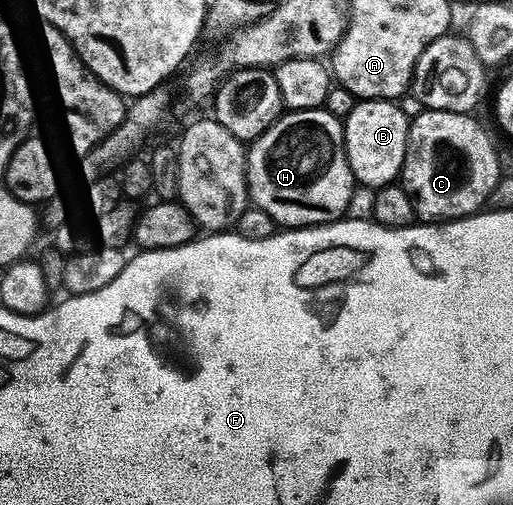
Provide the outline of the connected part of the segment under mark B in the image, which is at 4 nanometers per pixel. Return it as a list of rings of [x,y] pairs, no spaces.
[[[361,99],[354,110],[343,119],[345,127],[345,150],[347,163],[353,172],[354,182],[380,189],[386,183],[393,183],[401,175],[401,158],[407,155],[407,135],[410,119],[405,117],[398,102],[393,99]]]

